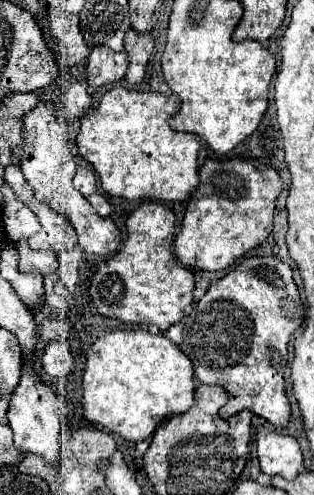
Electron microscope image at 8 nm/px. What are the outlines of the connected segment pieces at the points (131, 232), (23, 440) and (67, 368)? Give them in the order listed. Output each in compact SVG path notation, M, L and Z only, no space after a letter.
M142 203L138 209L134 209L126 221L128 239L124 241L122 249L112 255L110 259L102 261L98 265L98 271L94 273L90 281L90 297L96 311L104 317L120 319L124 323L144 323L144 325L156 325L160 331L168 329L170 325L178 323L184 317L184 309L192 303L192 291L194 291L194 275L188 273L186 267L182 267L176 257L172 255L172 243L174 243L174 213L160 205L160 203Z
M34 367L24 369L18 387L14 389L12 401L10 401L10 409L8 409L8 425L14 431L14 445L22 451L22 453L34 453L38 457L42 457L46 463L50 465L60 465L62 463L62 425L60 425L60 417L58 417L58 397L52 393L50 387L46 387L40 381L40 375Z
M50 341L42 355L42 369L56 379L66 379L72 371L72 355L70 349L62 341Z

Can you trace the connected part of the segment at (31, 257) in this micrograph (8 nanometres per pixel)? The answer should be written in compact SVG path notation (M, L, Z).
M18 241L16 249L20 253L20 261L18 261L20 271L42 273L46 277L46 275L52 275L58 269L58 259L50 251L32 251L26 245L26 241Z

